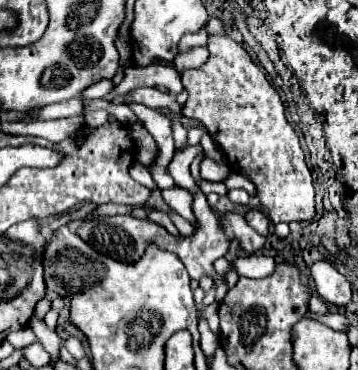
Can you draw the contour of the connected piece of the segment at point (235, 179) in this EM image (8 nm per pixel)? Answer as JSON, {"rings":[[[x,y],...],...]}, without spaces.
{"rings":[[[231,172],[229,176],[223,182],[228,190],[242,188],[248,191],[250,195],[254,195],[254,185],[250,183],[250,179],[246,179],[246,177],[242,177],[242,175]]]}

